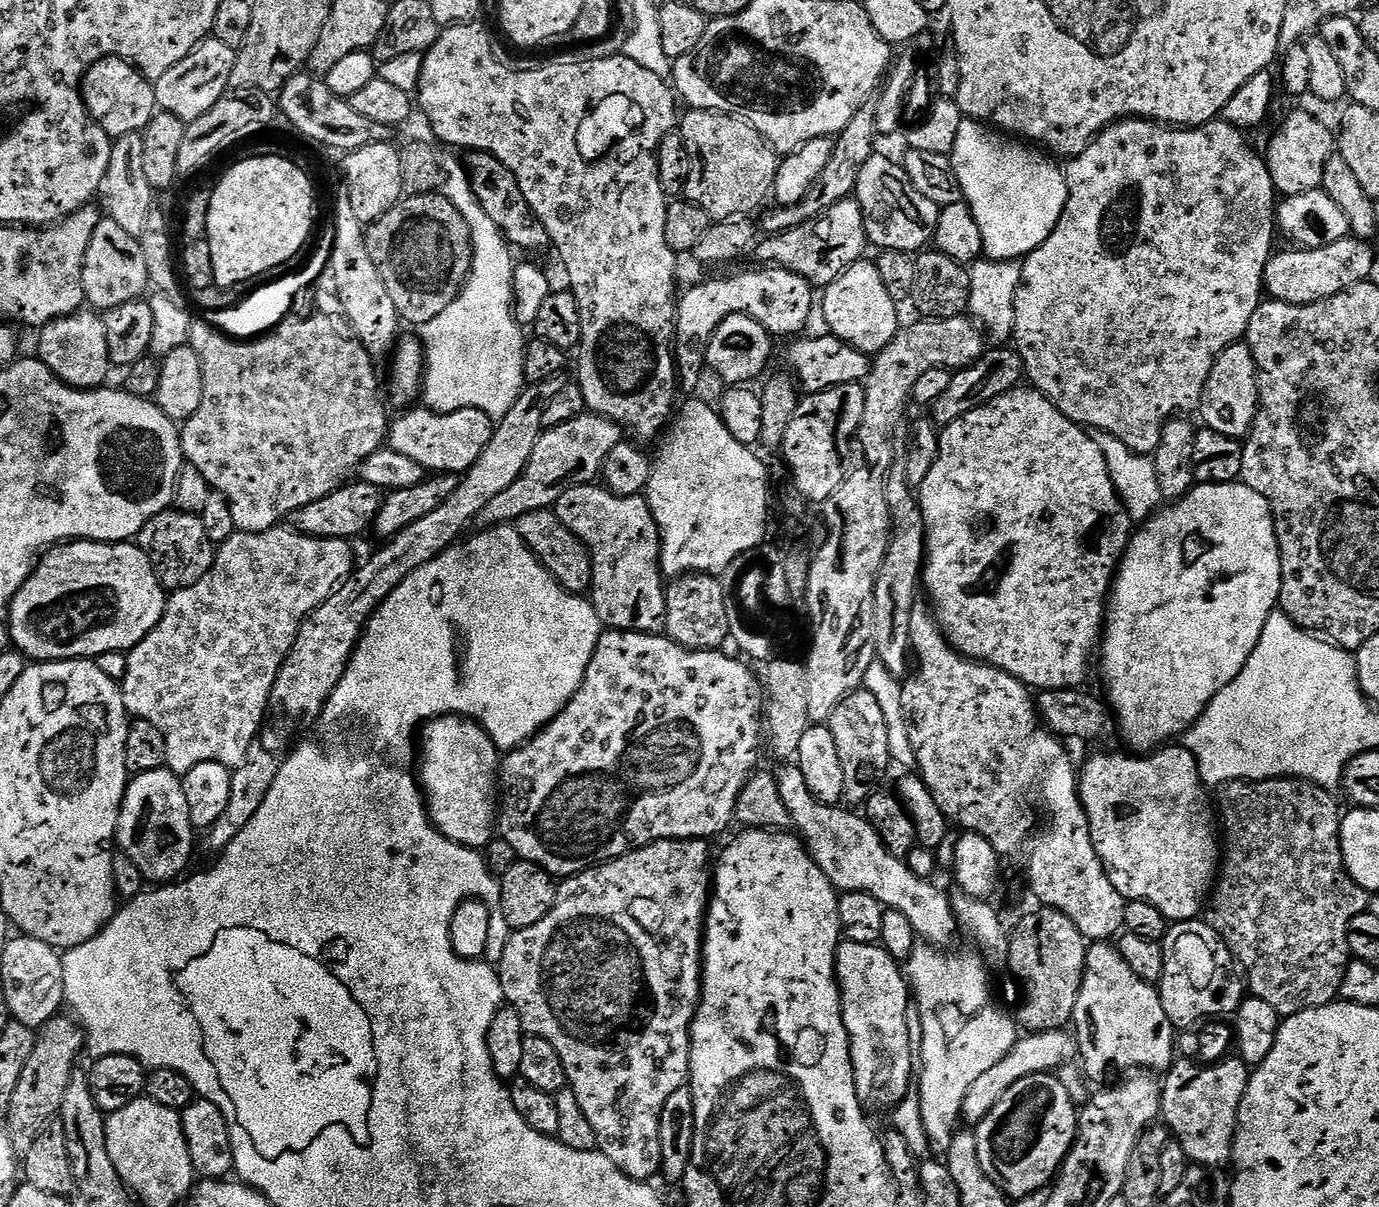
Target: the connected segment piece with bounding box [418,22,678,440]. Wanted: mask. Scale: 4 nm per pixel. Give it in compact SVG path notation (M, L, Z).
M480 22L453 24L451 27L445 27L437 41L424 53L422 78L418 89L418 108L419 111L420 108L424 111L433 134L442 143L449 144L452 148L489 152L494 154L494 158L510 166L510 170L514 170L514 178L518 178L518 186L522 186L522 194L526 202L530 202L534 214L540 219L542 226L546 226L551 247L553 249L556 247L556 252L560 255L565 270L568 271L568 280L572 283L570 291L575 296L580 312L585 318L582 322L582 335L578 345L580 365L576 368L577 377L575 376L582 390L585 409L597 416L606 416L609 420L615 420L625 429L633 428L644 440L652 440L665 431L666 425L673 419L678 408L678 403L676 404L676 392L678 393L676 260L678 260L678 254L666 242L666 210L670 200L664 194L656 157L656 153L660 150L660 143L665 136L673 135L677 127L678 97L665 77L650 74L646 66L638 66L638 62L634 62L629 56L621 54L601 60L575 58L569 60L569 64L544 64L541 68L511 68L496 57L496 52L492 49L492 36L480 25Z

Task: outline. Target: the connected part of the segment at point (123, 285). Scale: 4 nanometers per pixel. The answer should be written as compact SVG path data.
M111 218L101 219L86 250L82 280L85 299L96 310L107 310L131 300L141 299L145 295L144 291L149 290L150 281L146 257L139 239L126 233Z

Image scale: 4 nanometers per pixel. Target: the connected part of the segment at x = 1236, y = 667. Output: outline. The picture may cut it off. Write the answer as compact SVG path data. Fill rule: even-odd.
M1243 482L1196 484L1183 498L1161 507L1135 529L1128 550L1120 561L1110 593L1110 607L1106 612L1106 623L1102 633L1104 664L1100 668L1101 674L1104 675L1104 688L1108 691L1106 700L1114 713L1115 727L1118 732L1120 728L1121 738L1132 747L1129 749L1133 753L1148 754L1168 742L1163 742L1163 740L1168 740L1171 736L1183 737L1217 693L1226 686L1230 686L1230 682L1234 682L1238 674L1242 674L1242 666L1246 666L1250 654L1254 654L1254 646L1258 644L1258 638L1262 638L1262 630L1270 614L1277 611L1281 590L1282 562L1276 537L1276 522L1272 519L1272 511L1266 498L1262 498L1262 494L1247 488Z

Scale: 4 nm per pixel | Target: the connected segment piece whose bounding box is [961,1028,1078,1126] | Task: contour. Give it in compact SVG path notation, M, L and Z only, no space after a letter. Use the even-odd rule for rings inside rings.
M1058 1028L1049 1032L1021 1035L1013 1049L1002 1058L1002 1062L995 1063L990 1070L984 1071L971 1083L962 1101L961 1117L963 1123L968 1126L980 1124L982 1118L986 1118L986 1114L990 1114L990 1110L994 1110L994 1106L998 1106L1002 1094L1006 1094L1006 1090L1010 1090L1010 1086L1014 1086L1014 1082L1039 1072L1055 1073L1065 1064L1073 1063L1077 1056L1078 1045L1075 1035L1071 1031Z

